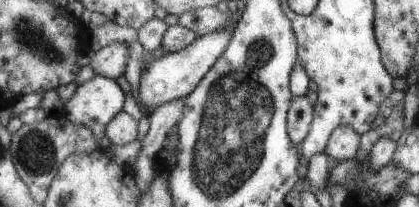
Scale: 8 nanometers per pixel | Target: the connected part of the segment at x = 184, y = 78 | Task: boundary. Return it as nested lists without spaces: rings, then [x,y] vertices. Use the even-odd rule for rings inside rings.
[[[232,23],[226,28],[222,27],[217,31],[197,36],[184,49],[166,53],[164,57],[154,61],[142,75],[138,105],[145,106],[149,112],[154,112],[157,106],[165,102],[188,96],[200,78],[206,74],[216,57],[228,46],[234,29],[235,24]]]

